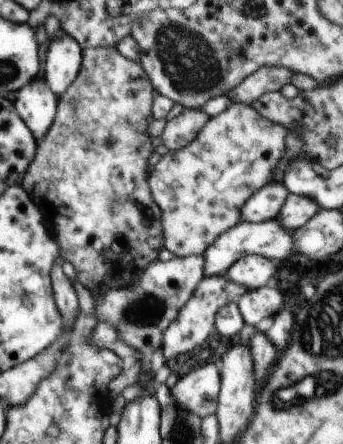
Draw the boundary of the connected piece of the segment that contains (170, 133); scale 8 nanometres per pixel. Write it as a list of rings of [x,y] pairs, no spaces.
[[[183,108],[181,114],[166,123],[160,135],[163,146],[169,151],[177,151],[189,145],[201,133],[211,117],[201,108]]]

